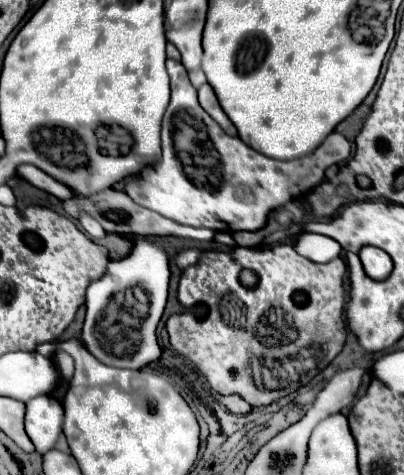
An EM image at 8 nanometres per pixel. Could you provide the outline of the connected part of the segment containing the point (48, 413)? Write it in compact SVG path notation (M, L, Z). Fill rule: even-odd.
M36 396L26 402L26 434L36 446L36 452L44 454L54 448L62 434L62 420L62 404L52 396Z

